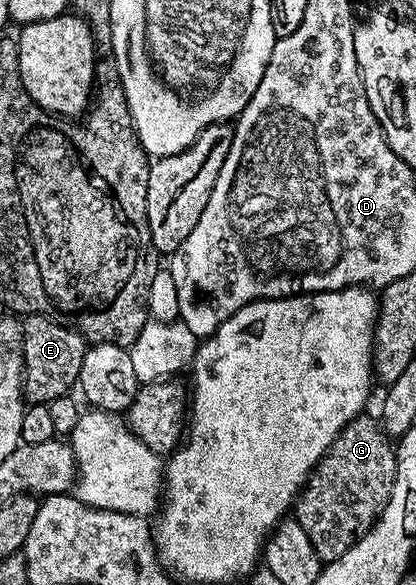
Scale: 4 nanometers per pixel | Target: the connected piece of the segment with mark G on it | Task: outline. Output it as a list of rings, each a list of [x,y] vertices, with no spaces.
[[[369,414],[357,416],[349,424],[342,427],[342,433],[332,442],[332,446],[322,455],[322,460],[314,467],[314,472],[306,480],[306,486],[298,493],[298,499],[292,509],[293,519],[304,526],[304,534],[308,534],[308,542],[312,542],[312,550],[316,550],[319,560],[329,562],[340,558],[378,521],[384,506],[388,506],[392,486],[398,473],[398,454],[391,437],[382,431],[382,425]]]

